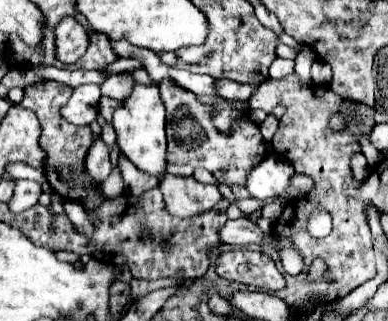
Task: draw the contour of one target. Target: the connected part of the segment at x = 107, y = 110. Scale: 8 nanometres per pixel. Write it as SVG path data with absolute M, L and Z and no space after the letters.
M101 97L101 101L99 101L99 113L103 115L103 119L105 119L107 123L111 121L111 117L113 117L113 111L115 111L115 107L119 107L119 103L121 103L121 101L115 101L115 99Z

